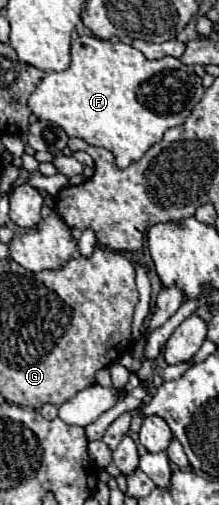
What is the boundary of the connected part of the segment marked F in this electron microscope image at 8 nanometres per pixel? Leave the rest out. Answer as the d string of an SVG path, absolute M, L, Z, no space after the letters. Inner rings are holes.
M95 36L75 38L75 50L71 56L73 60L67 70L45 74L45 78L29 96L29 108L37 120L47 120L61 126L67 136L75 136L91 146L111 150L117 158L119 168L127 168L131 162L139 160L149 146L157 144L163 138L167 128L179 126L203 96L201 78L193 72L191 66L185 66L173 56L147 60L137 48L129 44L99 40Z

